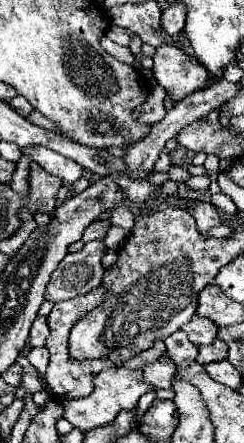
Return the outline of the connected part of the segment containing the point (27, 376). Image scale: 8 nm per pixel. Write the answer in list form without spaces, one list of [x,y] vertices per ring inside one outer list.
[[[24,362],[24,378],[22,378],[22,386],[26,388],[26,392],[38,392],[42,390],[42,384],[38,380],[38,372],[32,368],[32,364]]]

